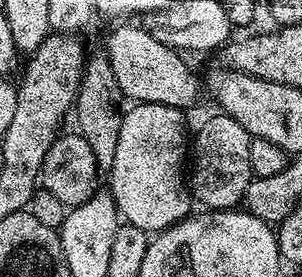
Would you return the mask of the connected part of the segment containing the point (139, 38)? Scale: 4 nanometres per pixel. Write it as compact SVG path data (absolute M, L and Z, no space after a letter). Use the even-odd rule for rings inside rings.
M121 24L117 31L110 36L109 42L104 43L105 50L109 53L111 68L114 69L115 80L117 81L118 91L122 95L125 94L130 99L130 103L150 102L151 104L167 104L168 106L176 106L178 108L186 108L197 98L197 86L199 90L199 78L189 71L189 66L184 62L182 55L178 51L173 50L170 46L159 44L159 40L155 40L155 36L151 36L151 32L145 30L144 25L125 26L129 24Z

